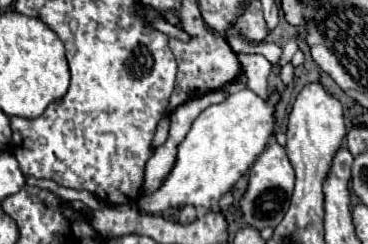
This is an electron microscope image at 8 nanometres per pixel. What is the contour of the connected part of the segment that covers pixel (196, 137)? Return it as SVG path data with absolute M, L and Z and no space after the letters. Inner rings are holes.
M242 89L228 95L226 101L204 109L192 123L184 141L178 145L178 155L172 171L154 193L140 199L138 207L152 215L170 207L184 205L198 209L218 209L220 197L248 171L254 159L264 151L274 131L276 103L276 93L272 93L268 101L262 101L254 91Z

